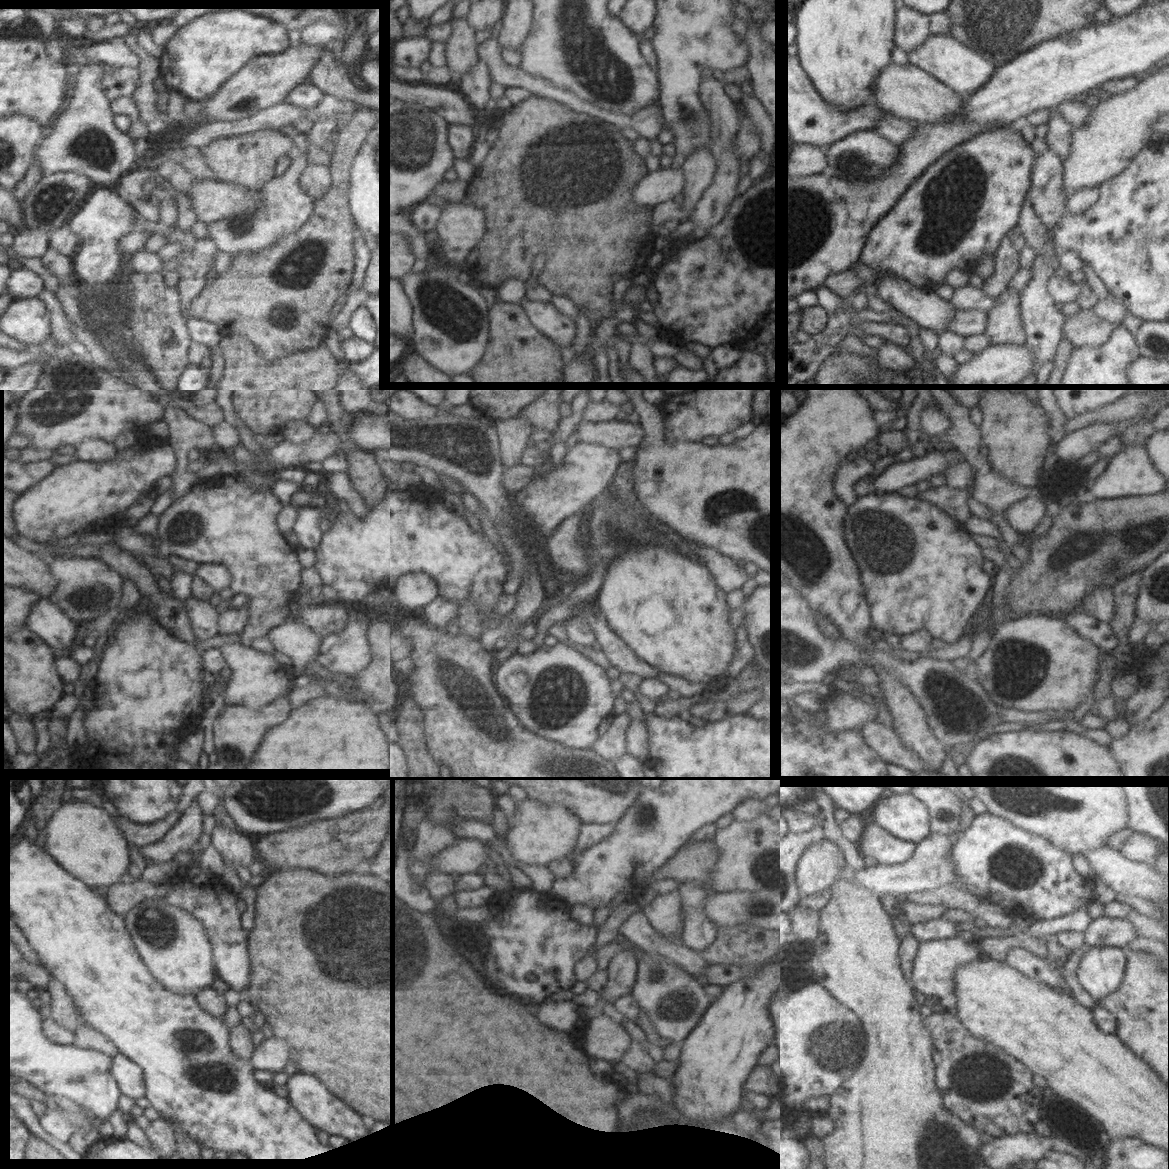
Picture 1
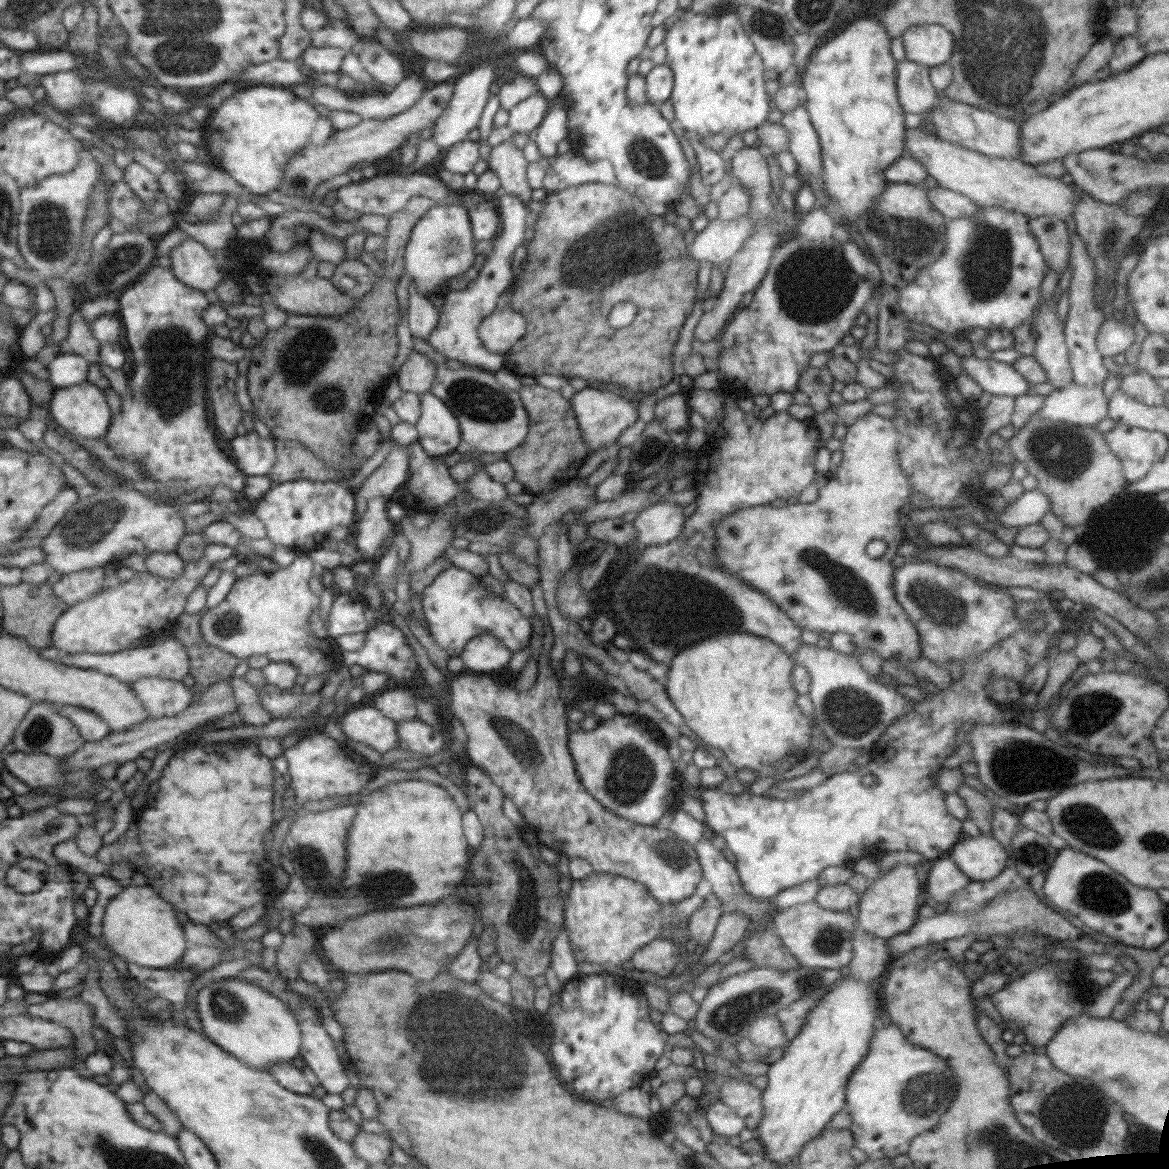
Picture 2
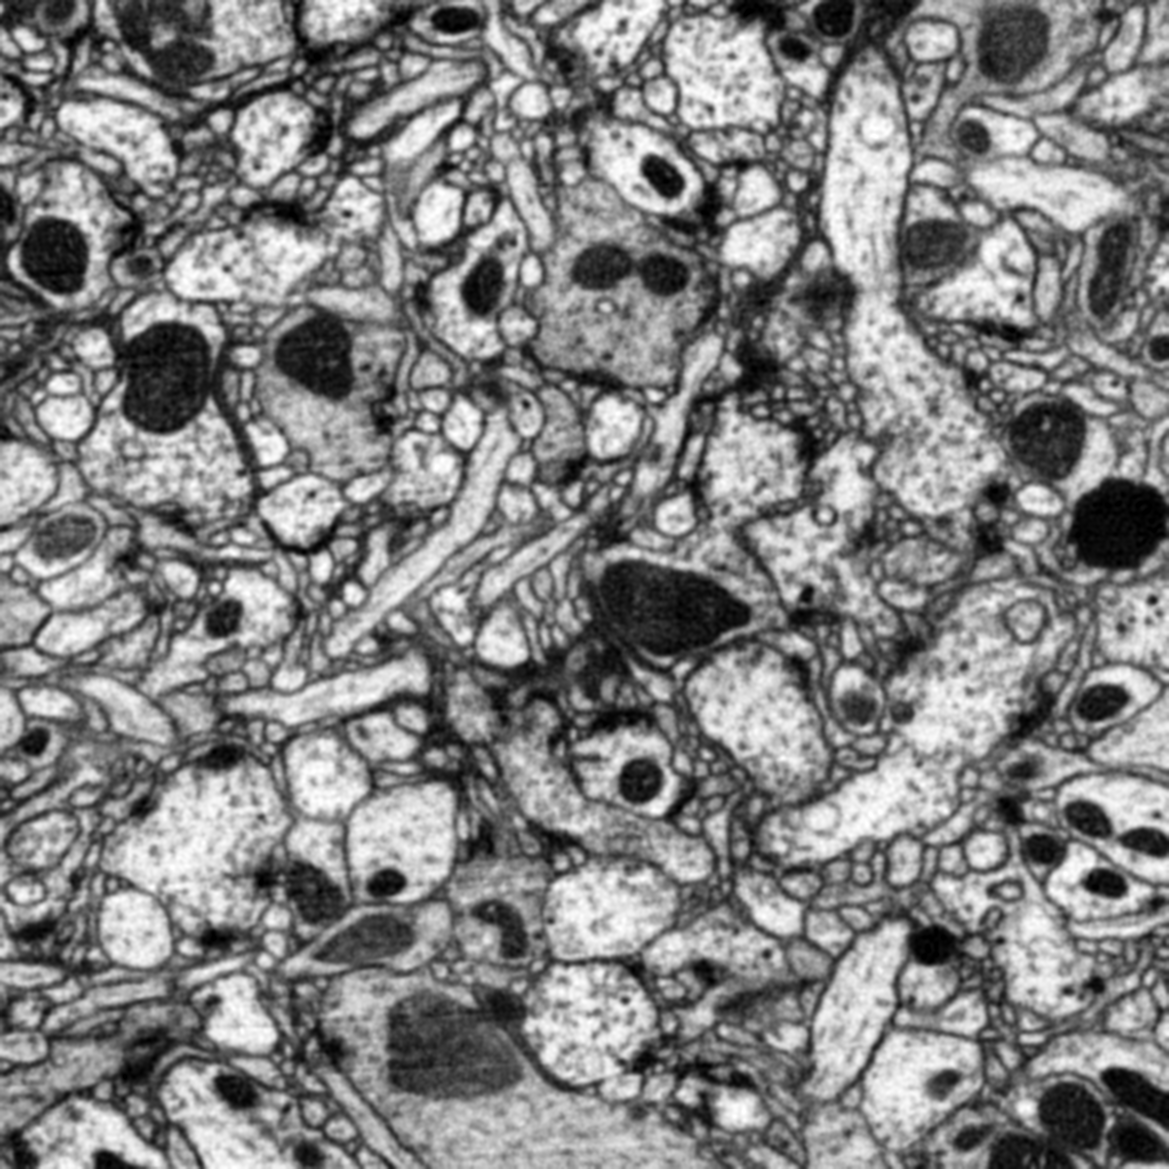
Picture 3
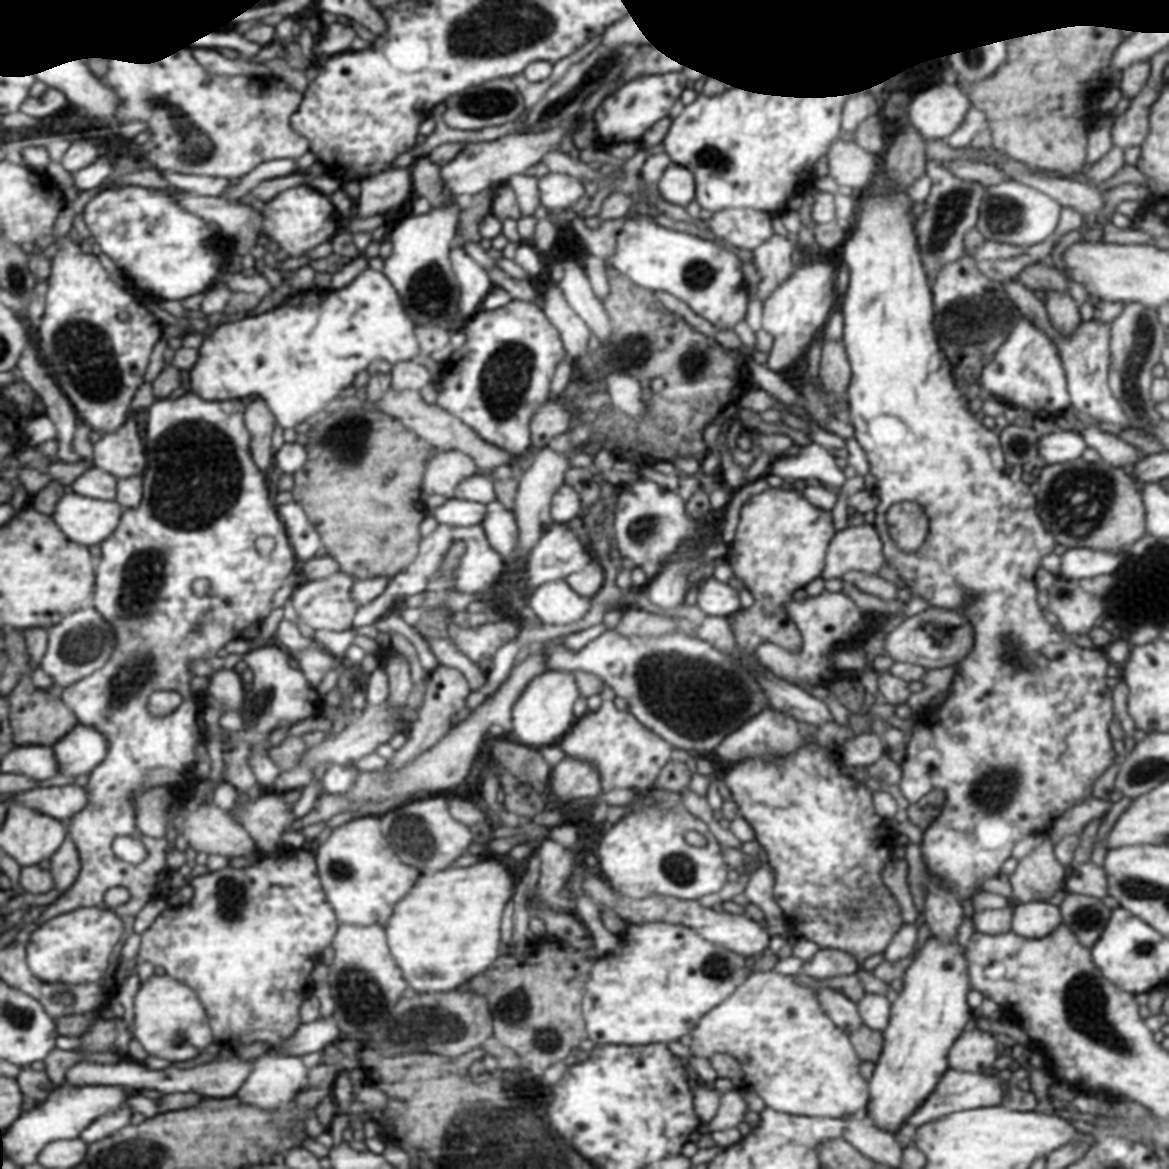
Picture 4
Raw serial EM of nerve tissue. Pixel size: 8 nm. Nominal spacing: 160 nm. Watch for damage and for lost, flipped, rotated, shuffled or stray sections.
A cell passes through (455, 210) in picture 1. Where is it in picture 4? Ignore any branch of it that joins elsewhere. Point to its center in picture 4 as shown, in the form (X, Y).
(553, 420)

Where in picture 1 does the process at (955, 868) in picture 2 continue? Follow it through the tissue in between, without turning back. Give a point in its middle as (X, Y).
(875, 842)

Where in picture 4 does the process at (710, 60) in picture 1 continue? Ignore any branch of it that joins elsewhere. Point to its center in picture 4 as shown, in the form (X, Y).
(748, 149)

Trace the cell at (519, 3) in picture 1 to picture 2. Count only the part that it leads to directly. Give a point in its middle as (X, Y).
(554, 129)

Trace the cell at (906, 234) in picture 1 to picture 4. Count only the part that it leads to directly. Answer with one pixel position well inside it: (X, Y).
(1026, 372)

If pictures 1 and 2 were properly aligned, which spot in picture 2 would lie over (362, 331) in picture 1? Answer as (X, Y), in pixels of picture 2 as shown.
(402, 414)

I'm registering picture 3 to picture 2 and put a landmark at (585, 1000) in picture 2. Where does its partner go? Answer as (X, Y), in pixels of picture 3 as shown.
(578, 988)

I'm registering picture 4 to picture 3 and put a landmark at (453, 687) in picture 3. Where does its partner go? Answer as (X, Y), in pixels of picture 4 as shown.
(489, 776)

